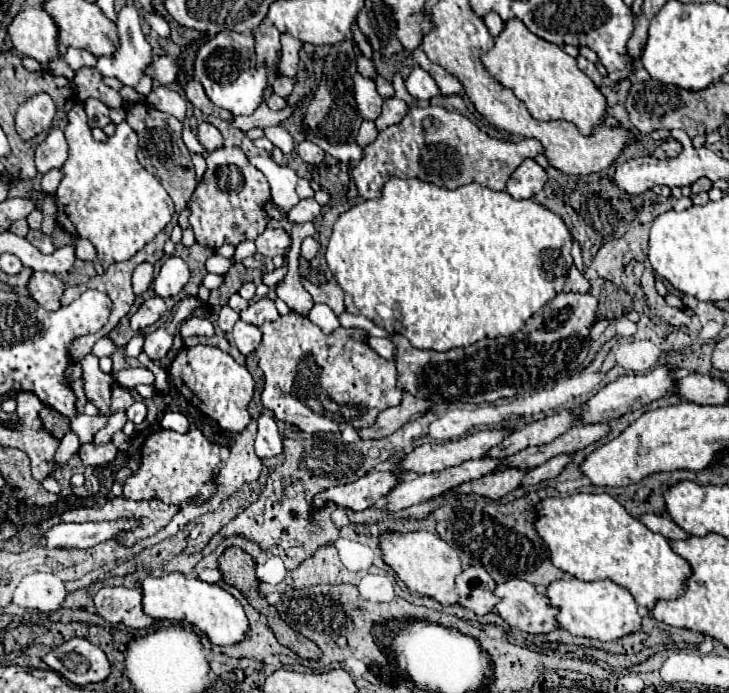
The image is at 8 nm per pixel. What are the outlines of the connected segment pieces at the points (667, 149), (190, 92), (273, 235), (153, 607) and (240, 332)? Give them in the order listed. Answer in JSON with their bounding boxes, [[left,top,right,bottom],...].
[[654,139,682,159],[184,79,232,121],[256,229,290,257],[142,573,248,645],[234,319,262,355]]

